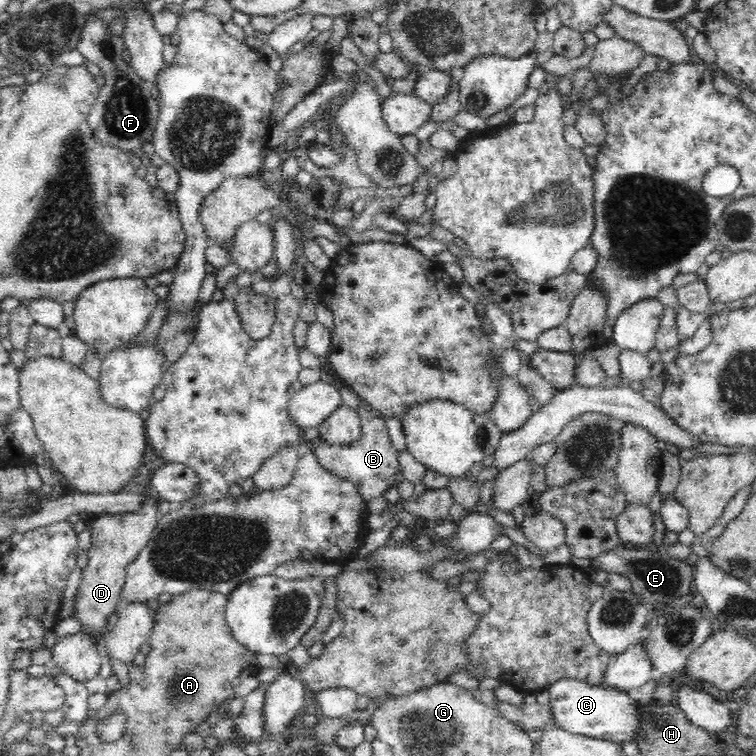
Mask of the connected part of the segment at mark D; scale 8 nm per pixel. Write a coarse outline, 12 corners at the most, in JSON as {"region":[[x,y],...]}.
{"region":[[95,516],[72,614],[96,646],[122,609],[128,566],[160,519]]}

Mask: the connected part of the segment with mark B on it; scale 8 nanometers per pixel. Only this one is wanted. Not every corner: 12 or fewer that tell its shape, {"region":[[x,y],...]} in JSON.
{"region":[[364,404],[364,432],[345,445],[318,437],[322,466],[358,483],[369,502],[399,470],[385,421]]}

